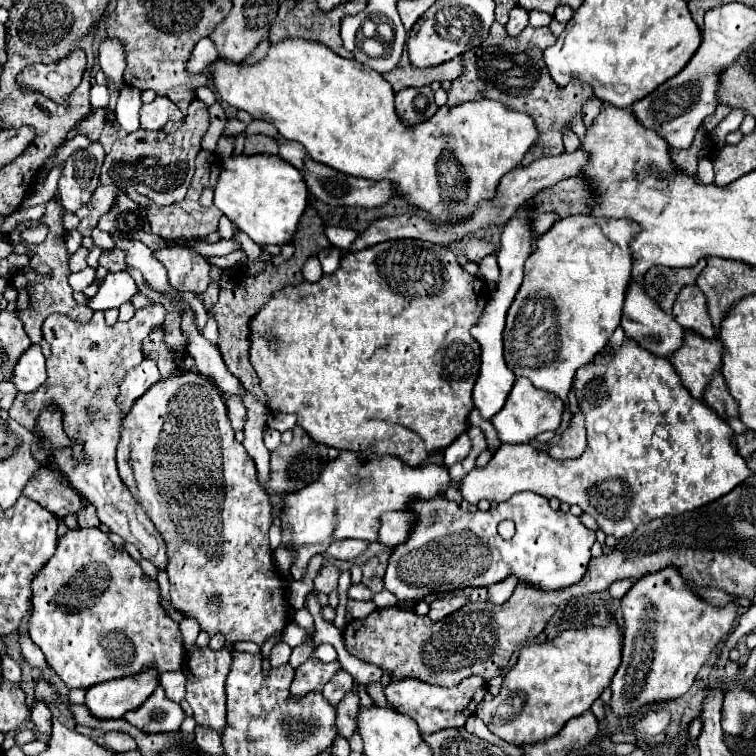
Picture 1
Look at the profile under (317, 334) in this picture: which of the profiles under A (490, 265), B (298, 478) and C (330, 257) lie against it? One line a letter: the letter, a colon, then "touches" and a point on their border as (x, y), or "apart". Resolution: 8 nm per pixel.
A: touches (481, 278)
B: touches (311, 436)
C: touches (337, 268)

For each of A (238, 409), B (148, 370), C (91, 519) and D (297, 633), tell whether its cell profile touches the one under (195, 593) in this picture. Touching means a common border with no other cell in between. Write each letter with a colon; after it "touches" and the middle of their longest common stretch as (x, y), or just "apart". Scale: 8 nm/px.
A: touches (227, 413)
B: touches (142, 395)
C: apart
D: touches (284, 629)

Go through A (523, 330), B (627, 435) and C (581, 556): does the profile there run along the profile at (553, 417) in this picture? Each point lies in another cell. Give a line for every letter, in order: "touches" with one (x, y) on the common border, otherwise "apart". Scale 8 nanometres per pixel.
A: touches (542, 389)
B: touches (514, 443)
C: apart

